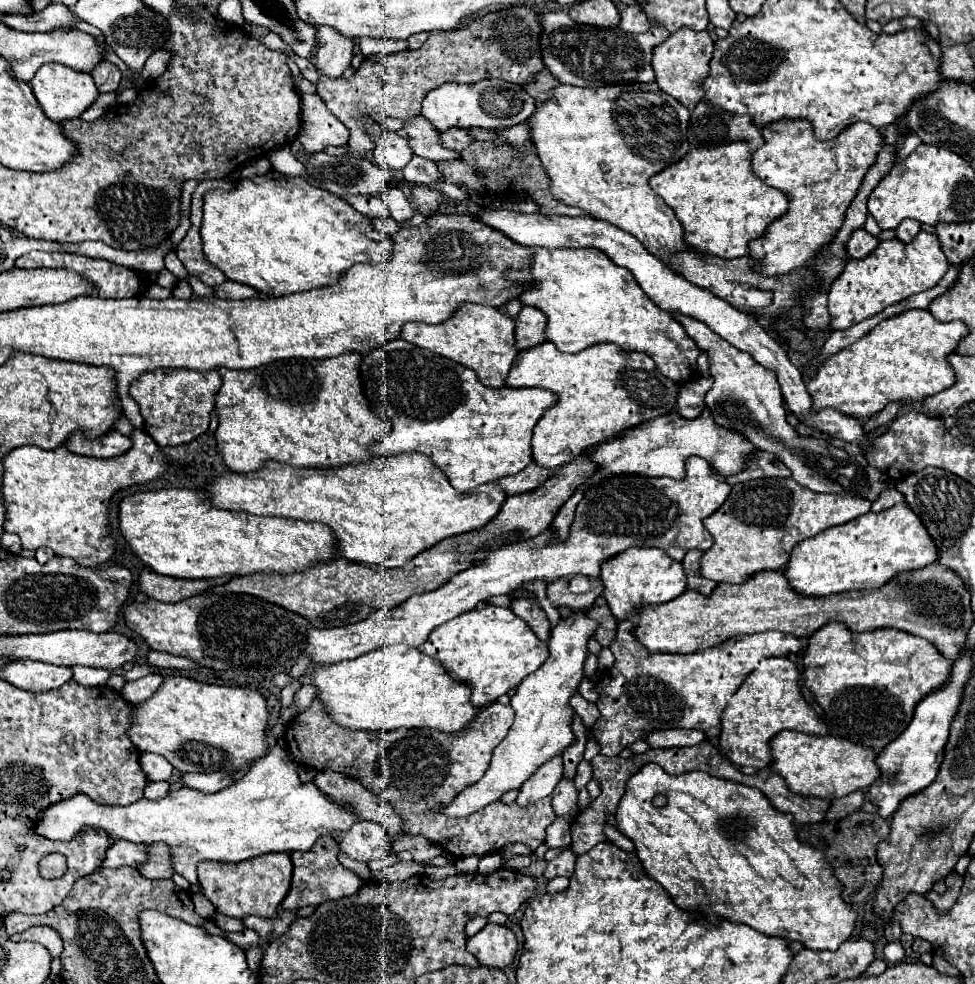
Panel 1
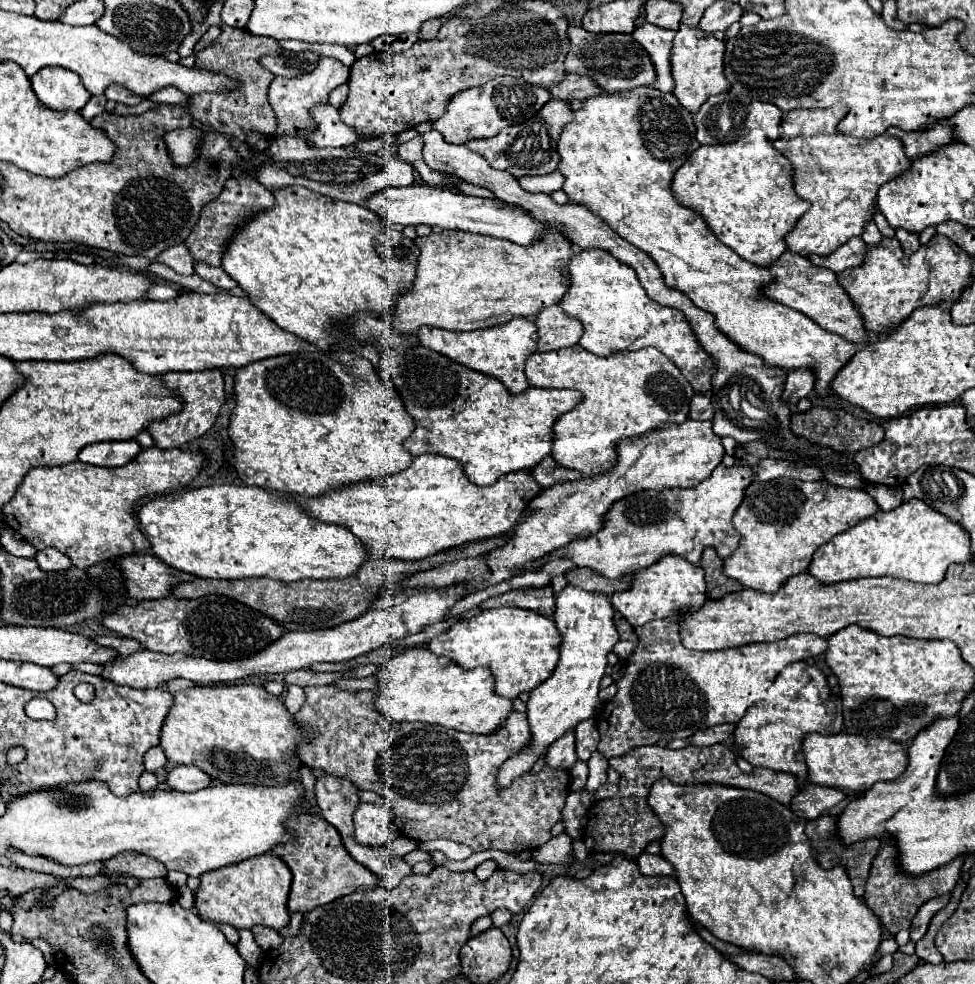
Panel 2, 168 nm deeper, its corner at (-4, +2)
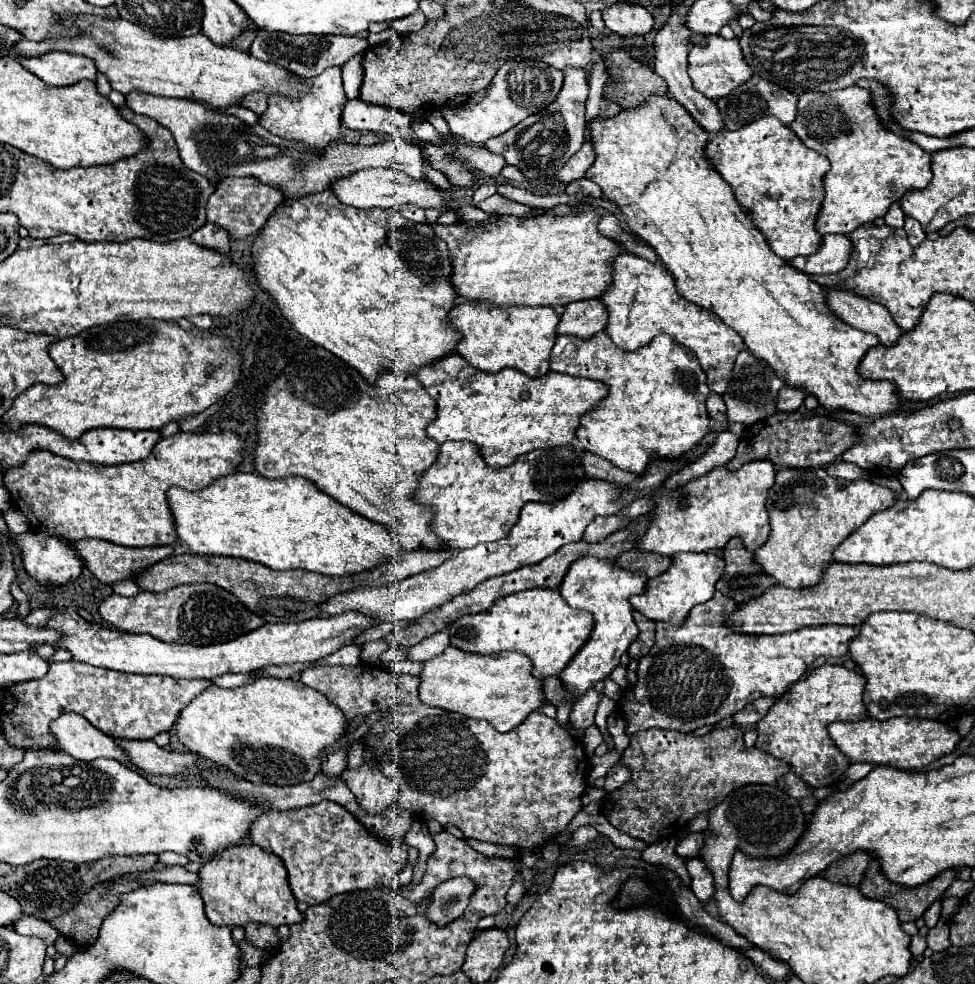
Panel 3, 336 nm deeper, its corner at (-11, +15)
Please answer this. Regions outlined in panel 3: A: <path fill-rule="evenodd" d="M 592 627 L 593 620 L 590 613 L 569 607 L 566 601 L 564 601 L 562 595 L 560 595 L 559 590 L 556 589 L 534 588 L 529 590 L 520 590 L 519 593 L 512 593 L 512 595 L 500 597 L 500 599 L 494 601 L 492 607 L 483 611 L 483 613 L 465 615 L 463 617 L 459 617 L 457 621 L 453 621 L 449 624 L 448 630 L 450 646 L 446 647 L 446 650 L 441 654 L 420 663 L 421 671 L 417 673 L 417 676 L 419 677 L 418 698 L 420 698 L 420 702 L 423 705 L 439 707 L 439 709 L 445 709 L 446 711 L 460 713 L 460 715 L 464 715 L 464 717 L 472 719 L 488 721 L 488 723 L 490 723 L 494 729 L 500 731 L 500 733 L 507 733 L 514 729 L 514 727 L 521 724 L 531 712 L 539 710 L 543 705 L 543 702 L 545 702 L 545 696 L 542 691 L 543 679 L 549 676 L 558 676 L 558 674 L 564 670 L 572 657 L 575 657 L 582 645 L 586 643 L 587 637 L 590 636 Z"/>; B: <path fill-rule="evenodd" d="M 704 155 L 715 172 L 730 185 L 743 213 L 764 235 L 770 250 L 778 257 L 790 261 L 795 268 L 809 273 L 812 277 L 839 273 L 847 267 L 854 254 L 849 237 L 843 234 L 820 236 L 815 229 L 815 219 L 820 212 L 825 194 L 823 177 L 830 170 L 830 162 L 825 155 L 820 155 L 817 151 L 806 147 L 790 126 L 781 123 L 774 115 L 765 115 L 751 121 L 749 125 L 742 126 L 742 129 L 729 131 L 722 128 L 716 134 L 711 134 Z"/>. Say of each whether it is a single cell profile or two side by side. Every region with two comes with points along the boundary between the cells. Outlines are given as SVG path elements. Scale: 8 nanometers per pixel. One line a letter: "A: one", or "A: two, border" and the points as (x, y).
A: two, border (450, 645), (481, 654), (516, 650), (531, 662), (532, 674), (542, 680)
B: two, border (822, 236), (818, 248), (812, 254), (797, 254), (790, 261)

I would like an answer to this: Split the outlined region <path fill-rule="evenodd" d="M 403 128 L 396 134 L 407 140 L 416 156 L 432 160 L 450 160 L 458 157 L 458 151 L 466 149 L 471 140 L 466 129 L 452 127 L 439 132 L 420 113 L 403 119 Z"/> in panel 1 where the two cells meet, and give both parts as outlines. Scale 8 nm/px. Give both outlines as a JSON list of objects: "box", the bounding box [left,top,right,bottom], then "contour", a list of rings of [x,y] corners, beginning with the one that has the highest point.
[{"box":[396,113,458,160],"contour":[[[420,113],[403,119],[403,128],[397,130],[396,134],[407,140],[408,146],[416,156],[432,160],[450,160],[458,157],[456,151],[447,149],[439,142],[439,131],[427,121]]]},{"box":[439,127,471,152],"contour":[[[452,127],[444,132],[439,132],[439,142],[447,149],[458,152],[466,149],[471,140],[466,129]]]}]

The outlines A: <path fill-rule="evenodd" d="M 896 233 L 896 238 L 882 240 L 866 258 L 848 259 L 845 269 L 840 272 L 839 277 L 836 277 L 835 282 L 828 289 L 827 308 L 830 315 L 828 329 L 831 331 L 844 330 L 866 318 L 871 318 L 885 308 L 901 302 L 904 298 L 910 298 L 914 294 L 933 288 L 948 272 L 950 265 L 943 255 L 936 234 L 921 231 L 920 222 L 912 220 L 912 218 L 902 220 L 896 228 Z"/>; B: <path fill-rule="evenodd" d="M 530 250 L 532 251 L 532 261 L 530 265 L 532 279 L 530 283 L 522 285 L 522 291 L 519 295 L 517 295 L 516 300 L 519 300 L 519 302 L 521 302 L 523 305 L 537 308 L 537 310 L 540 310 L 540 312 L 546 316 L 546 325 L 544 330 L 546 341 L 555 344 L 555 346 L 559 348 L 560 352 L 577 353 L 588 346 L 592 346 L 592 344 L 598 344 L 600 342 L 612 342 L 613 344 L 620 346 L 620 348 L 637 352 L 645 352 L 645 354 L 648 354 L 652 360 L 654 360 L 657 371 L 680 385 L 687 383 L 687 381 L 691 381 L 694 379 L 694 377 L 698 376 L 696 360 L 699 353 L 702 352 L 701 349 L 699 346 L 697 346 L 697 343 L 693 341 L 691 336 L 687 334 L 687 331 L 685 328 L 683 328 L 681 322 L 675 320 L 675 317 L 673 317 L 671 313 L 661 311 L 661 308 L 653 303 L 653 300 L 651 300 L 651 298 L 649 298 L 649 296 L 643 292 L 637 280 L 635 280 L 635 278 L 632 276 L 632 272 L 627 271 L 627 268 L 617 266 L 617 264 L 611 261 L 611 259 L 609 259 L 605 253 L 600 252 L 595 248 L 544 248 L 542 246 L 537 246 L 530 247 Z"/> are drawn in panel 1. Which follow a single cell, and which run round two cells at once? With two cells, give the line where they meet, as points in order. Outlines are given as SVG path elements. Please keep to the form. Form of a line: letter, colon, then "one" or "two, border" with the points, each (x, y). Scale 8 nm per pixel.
A: two, border (920, 230), (908, 242), (896, 237)
B: one

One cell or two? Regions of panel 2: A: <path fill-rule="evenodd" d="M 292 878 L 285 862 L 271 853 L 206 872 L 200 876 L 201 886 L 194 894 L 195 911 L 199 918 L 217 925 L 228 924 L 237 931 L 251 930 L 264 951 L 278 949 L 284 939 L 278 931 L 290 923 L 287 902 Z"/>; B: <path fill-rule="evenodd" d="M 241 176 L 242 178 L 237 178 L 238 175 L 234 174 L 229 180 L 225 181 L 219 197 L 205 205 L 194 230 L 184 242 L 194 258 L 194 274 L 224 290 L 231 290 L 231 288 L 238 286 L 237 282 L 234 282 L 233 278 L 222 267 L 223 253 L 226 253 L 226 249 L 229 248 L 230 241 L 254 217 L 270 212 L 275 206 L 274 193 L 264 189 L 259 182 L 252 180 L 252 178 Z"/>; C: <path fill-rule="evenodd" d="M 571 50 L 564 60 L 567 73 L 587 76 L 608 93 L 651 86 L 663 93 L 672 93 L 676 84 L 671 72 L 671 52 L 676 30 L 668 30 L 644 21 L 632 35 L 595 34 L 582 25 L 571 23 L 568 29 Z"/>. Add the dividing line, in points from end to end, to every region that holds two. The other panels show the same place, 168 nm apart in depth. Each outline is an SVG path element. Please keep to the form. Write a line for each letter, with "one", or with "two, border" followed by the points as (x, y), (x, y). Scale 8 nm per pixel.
A: two, border (251, 930), (255, 925), (262, 924), (277, 931)
B: two, border (194, 262), (199, 260), (205, 261), (210, 265), (221, 266)
C: two, border (632, 35), (633, 39), (646, 52), (654, 67), (655, 78), (651, 85)

